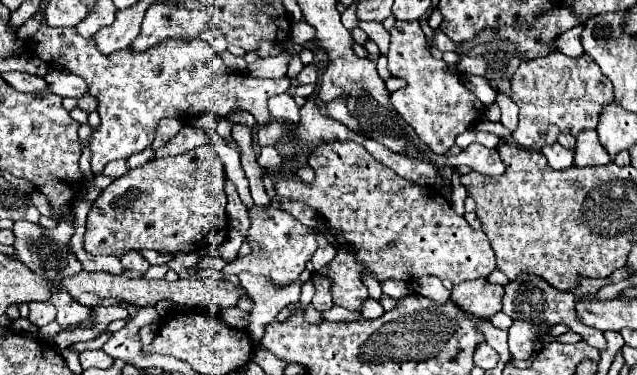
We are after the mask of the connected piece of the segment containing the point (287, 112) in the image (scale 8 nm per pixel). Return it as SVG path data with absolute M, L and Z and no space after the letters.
M277 94L269 98L269 114L275 120L287 120L297 122L299 120L299 106L289 94Z

